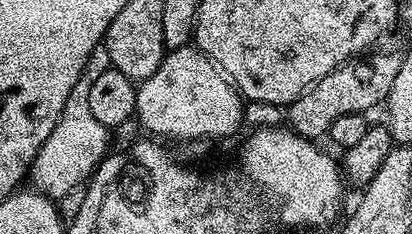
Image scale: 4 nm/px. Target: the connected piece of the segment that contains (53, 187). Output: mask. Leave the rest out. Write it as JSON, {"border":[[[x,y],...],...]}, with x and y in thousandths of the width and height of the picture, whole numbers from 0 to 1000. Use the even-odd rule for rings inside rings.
{"border":[[[243,197],[226,231],[216,231],[206,299],[187,368],[177,368],[158,436],[158,470],[148,470],[138,538],[129,538],[129,573],[109,590],[109,615],[90,641],[90,675],[75,701],[70,769],[73,782],[85,782],[78,786],[83,816],[126,846],[163,838],[189,786],[192,799],[209,791],[252,667],[262,662],[265,556],[245,538],[245,521],[235,521],[235,504],[226,504],[226,483],[216,470],[216,368],[226,368],[226,350],[235,350],[235,333],[267,291],[269,252],[257,201]]]}

